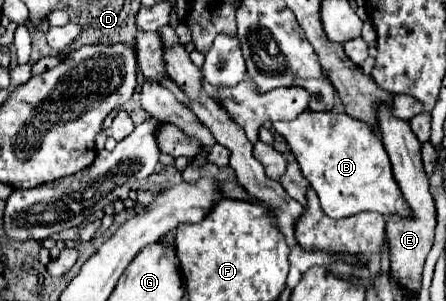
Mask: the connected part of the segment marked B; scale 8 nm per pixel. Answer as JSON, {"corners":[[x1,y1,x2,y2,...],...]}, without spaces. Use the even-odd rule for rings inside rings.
{"corners":[[305,111,293,121,275,121,273,129,285,137,305,179,319,195,321,207,331,219,343,219,363,211,411,217,411,207,407,207,399,191,381,137,363,121,351,119,347,113]]}

